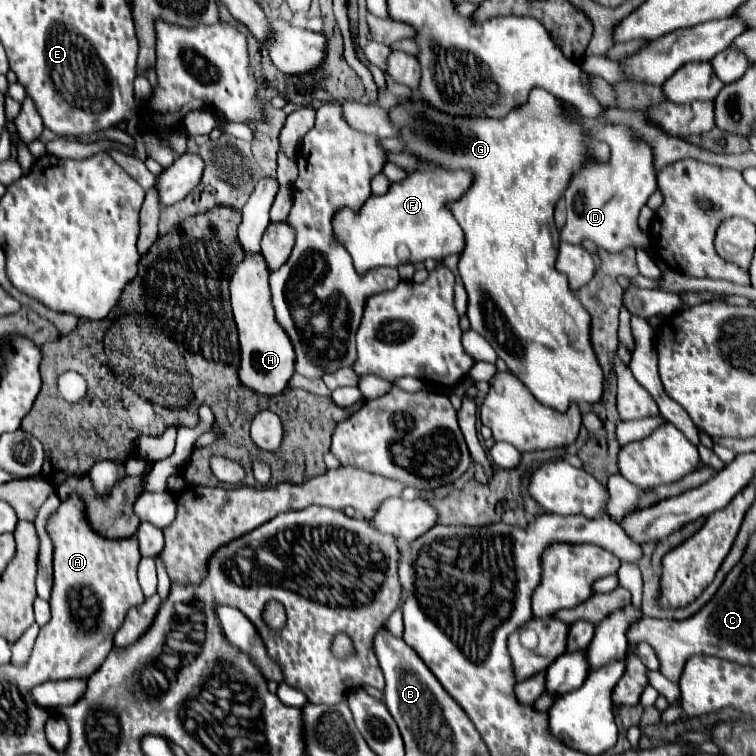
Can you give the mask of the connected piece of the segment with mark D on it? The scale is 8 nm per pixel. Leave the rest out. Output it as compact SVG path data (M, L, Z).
M607 124L595 136L611 144L611 158L607 162L591 162L573 176L565 192L567 224L561 232L561 240L569 244L591 240L611 254L617 254L625 248L649 248L651 242L639 228L637 218L639 210L657 188L651 148L647 142L641 142L639 146L633 144L631 130L621 124Z

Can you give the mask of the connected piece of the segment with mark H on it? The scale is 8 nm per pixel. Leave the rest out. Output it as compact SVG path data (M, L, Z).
M263 256L245 258L237 264L231 280L229 280L229 294L231 294L231 308L233 318L239 332L239 346L241 346L241 364L239 364L239 382L257 394L275 396L281 394L293 376L293 362L295 352L291 350L291 342L283 328L275 322L271 300L269 300L269 282L267 282L267 264Z

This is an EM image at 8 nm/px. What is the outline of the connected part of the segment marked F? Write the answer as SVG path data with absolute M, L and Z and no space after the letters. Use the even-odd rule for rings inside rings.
M437 166L417 168L401 182L393 182L383 196L369 196L357 212L353 208L341 208L333 216L333 238L347 248L357 274L365 274L369 268L397 268L429 258L439 262L449 254L461 254L465 244L463 230L445 204L457 200L469 186L471 174L465 170L449 172Z

